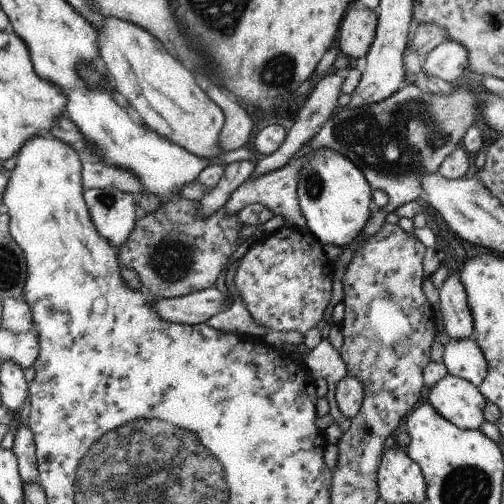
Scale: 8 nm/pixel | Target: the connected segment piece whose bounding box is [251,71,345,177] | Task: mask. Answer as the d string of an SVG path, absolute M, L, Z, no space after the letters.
M344 71L330 74L325 78L322 78L319 82L314 84L314 87L308 91L308 100L303 104L302 108L296 113L294 119L295 124L292 126L290 132L287 132L286 140L282 143L282 146L271 155L268 155L262 160L257 160L257 165L255 171L251 177L257 177L261 174L280 169L288 163L290 158L300 147L308 142L315 134L317 135L320 132L324 123L337 111L338 107L338 98L342 95L342 87L344 78Z

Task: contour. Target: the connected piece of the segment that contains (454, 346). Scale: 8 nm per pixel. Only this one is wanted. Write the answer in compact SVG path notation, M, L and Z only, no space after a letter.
M475 336L450 339L445 344L443 361L451 375L463 378L479 387L488 374L487 358Z

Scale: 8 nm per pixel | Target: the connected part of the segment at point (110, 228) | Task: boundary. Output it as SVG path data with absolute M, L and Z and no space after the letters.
M106 188L88 189L84 198L101 237L108 239L115 248L128 242L139 218L134 196L114 188Z

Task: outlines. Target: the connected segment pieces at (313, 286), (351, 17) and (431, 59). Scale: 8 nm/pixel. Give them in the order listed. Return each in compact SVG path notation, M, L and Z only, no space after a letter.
M284 224L263 240L256 236L238 264L235 283L242 302L252 318L268 326L270 331L300 330L306 334L322 320L322 314L332 300L332 266L329 258L322 252L322 246L316 240L312 240L312 236L308 236L308 233L296 225Z
M355 4L344 17L337 40L343 58L363 61L375 37L377 14L374 9Z
M446 39L444 42L441 42L438 46L434 47L434 50L431 50L427 56L422 60L422 71L420 72L420 77L423 79L421 83L424 82L425 79L433 77L444 79L446 82L454 85L458 80L460 80L460 76L463 75L465 71L468 71L469 66L469 52L467 48L459 42L453 41L452 39Z

